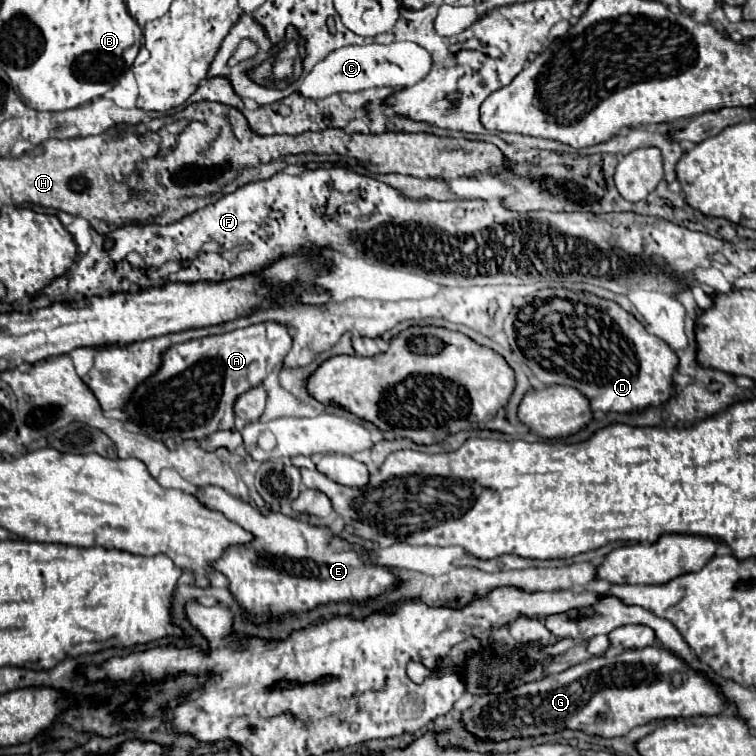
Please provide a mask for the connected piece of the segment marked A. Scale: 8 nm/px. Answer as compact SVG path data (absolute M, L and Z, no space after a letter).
M259 323L223 335L211 335L203 339L177 343L163 353L163 361L159 369L151 377L141 381L141 385L137 385L137 389L133 391L131 399L125 403L123 411L129 417L127 423L131 423L135 429L141 429L145 435L151 435L151 439L165 443L177 443L187 439L201 443L215 431L235 429L233 405L237 397L261 385L263 379L283 363L283 357L287 355L289 349L291 349L291 333L287 327L279 323Z

